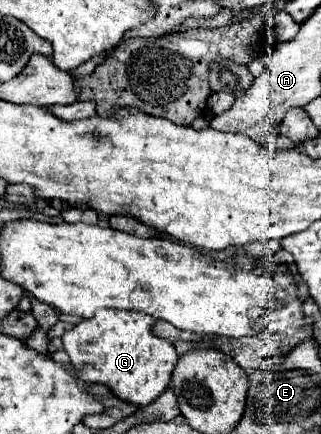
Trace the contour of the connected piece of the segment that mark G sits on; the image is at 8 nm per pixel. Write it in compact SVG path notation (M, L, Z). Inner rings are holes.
M100 309L94 317L74 325L62 335L62 341L76 377L84 383L102 383L116 397L136 407L152 403L168 387L178 361L174 345L156 337L152 323L154 319L140 311Z

